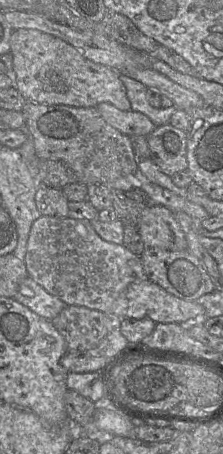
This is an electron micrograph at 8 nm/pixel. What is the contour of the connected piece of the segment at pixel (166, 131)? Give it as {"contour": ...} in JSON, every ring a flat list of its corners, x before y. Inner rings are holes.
{"contour":[[170,123,156,127,148,136,150,159,168,176,188,168,187,133]]}

